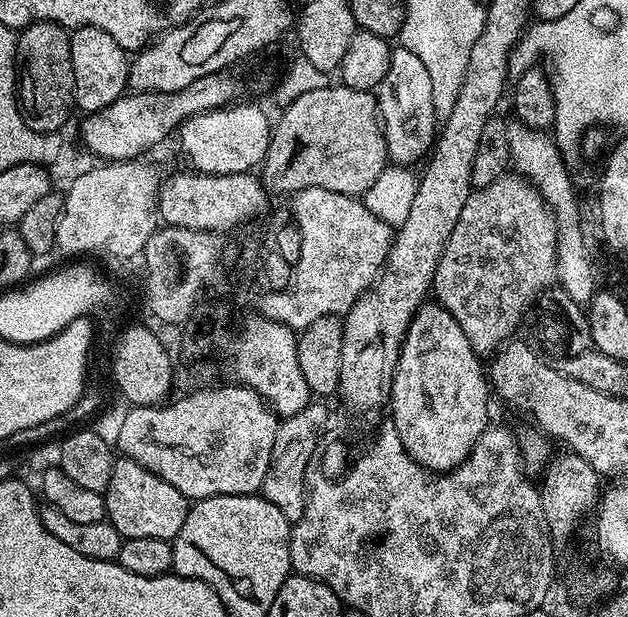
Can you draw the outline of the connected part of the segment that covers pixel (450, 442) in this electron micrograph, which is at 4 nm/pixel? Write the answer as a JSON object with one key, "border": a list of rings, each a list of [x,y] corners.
{"border":[[[436,301],[422,303],[405,334],[387,405],[395,409],[395,423],[401,423],[407,417],[419,419],[419,437],[404,435],[401,440],[406,453],[431,472],[444,473],[451,470],[455,461],[462,463],[490,422],[491,384],[481,363],[482,360],[471,349],[471,341],[467,341],[463,329],[459,329],[459,321],[455,321],[455,317],[451,317],[451,313],[447,313],[447,309]]]}

